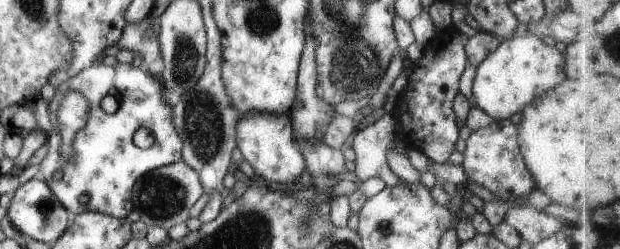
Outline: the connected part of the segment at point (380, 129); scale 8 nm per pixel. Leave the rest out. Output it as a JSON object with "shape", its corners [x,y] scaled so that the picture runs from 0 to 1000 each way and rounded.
{"shape":[[[624,446],[600,502],[574,526],[563,566],[563,586],[574,610],[571,703],[577,711],[577,731],[585,735],[600,711],[613,711],[631,751],[645,743],[650,723],[635,699],[624,651],[624,606],[639,534],[639,478]]]}

